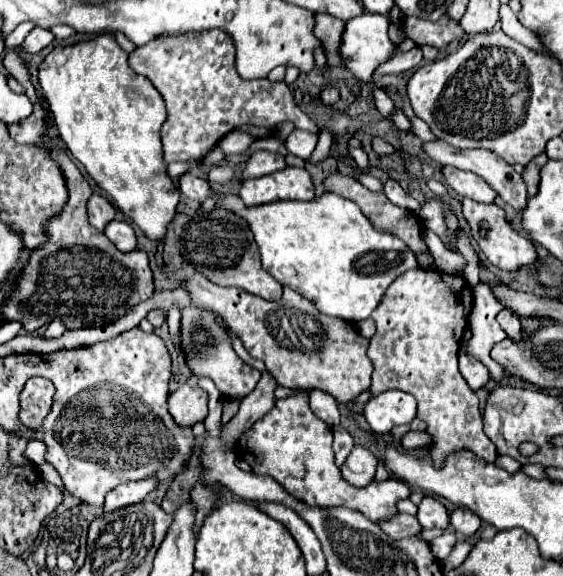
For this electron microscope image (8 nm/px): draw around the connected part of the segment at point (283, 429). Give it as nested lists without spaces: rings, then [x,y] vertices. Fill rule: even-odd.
[[[306,392],[278,399],[272,410],[241,436],[236,452],[252,466],[256,474],[272,476],[292,496],[304,500],[306,504],[348,506],[362,512],[372,522],[390,518],[396,512],[396,500],[410,496],[408,484],[396,478],[372,482],[366,488],[354,488],[342,480],[340,470],[334,464],[332,430],[326,422],[312,414]]]

